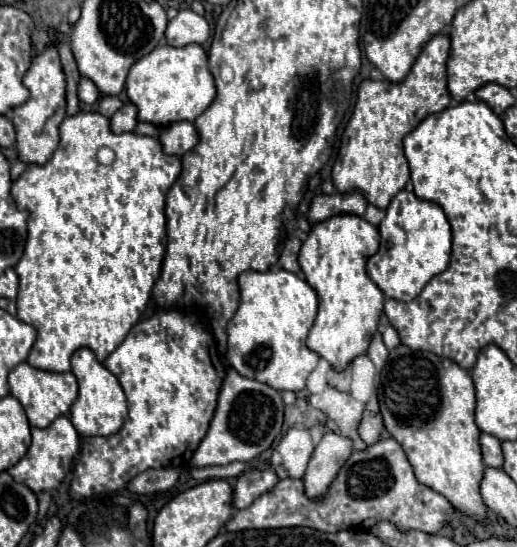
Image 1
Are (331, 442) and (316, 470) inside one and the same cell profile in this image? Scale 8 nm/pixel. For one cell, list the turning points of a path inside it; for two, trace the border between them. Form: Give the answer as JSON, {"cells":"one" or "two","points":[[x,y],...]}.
{"cells":"one","points":[[324,457]]}

